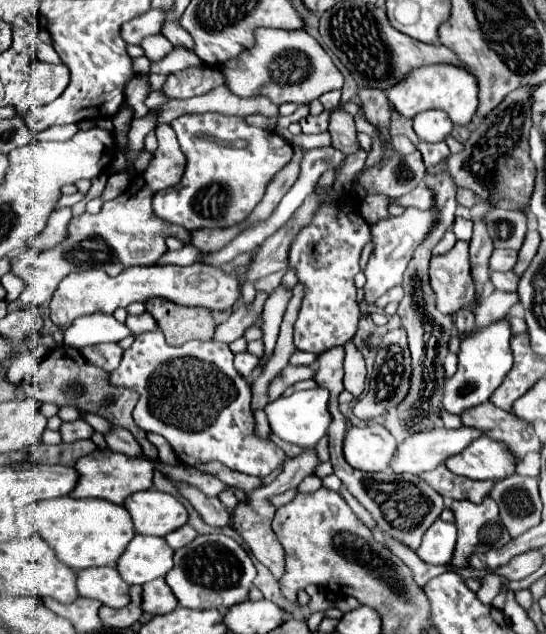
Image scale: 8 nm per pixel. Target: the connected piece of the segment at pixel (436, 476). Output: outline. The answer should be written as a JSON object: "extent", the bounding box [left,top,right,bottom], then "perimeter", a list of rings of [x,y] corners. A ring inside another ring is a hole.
{"extent":[421,463,491,503],"perimeter":[[[445,463],[437,465],[429,473],[421,473],[421,479],[425,479],[441,497],[447,499],[469,499],[473,503],[481,503],[483,497],[491,491],[491,481],[471,481],[467,477],[459,477],[451,473]]]}

